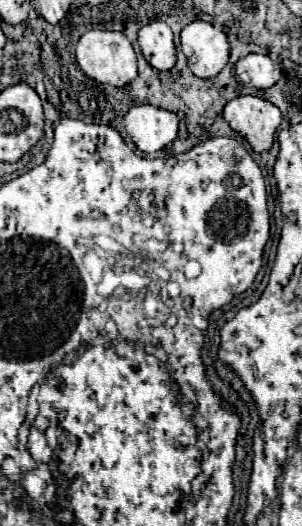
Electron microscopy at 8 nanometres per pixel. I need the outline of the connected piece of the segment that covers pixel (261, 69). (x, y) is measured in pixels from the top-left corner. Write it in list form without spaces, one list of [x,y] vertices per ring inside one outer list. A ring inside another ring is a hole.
[[[248,55],[236,63],[236,81],[256,89],[268,89],[278,79],[274,75],[274,63],[268,55]]]

